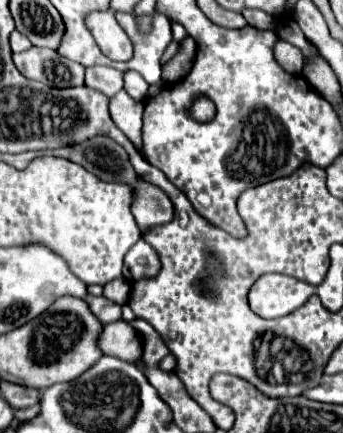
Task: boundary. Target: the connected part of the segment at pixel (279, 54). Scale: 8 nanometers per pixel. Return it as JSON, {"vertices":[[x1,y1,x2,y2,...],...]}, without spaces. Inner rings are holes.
{"vertices":[[279,40,275,44,275,60,289,72,289,74,301,74,303,72,303,54,299,54,299,48,293,44,287,44]]}

